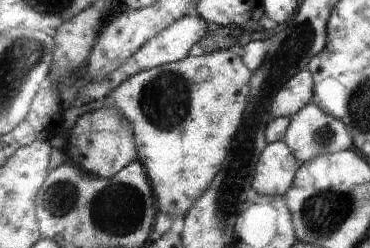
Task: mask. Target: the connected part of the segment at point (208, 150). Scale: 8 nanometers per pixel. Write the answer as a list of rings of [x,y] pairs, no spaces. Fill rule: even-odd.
[[[223,49],[212,53],[205,53],[201,56],[189,55],[182,61],[176,63],[169,63],[162,67],[149,69],[129,77],[118,89],[114,90],[114,93],[107,98],[99,98],[88,104],[75,105],[68,108],[65,111],[65,128],[71,130],[76,126],[77,121],[85,113],[94,111],[96,109],[102,109],[103,107],[111,108],[120,113],[121,118],[130,121],[130,126],[134,128],[134,136],[137,138],[137,144],[139,149],[140,158],[146,164],[150,177],[153,180],[155,190],[157,191],[158,198],[162,204],[163,211],[171,213],[172,215],[182,215],[183,219],[187,218],[188,214],[195,208],[196,203],[201,200],[201,197],[211,188],[214,184],[214,180],[218,177],[218,174],[223,168],[224,162],[230,154],[230,150],[235,142],[235,138],[238,132],[243,126],[244,118],[246,117],[247,107],[249,106],[250,94],[252,93],[252,78],[255,76],[255,72],[251,70],[251,67],[245,62],[239,49]]]

